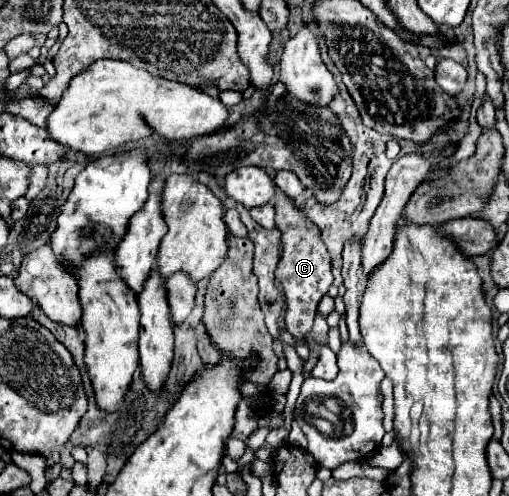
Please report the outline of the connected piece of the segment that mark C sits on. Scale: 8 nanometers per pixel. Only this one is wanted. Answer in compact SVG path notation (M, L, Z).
M278 188L274 196L274 208L276 208L276 228L282 232L282 246L284 246L282 258L276 268L276 280L280 282L286 296L286 326L296 342L304 342L312 330L316 306L334 282L330 254L320 238L322 230L310 218L306 218L298 210L298 206Z

